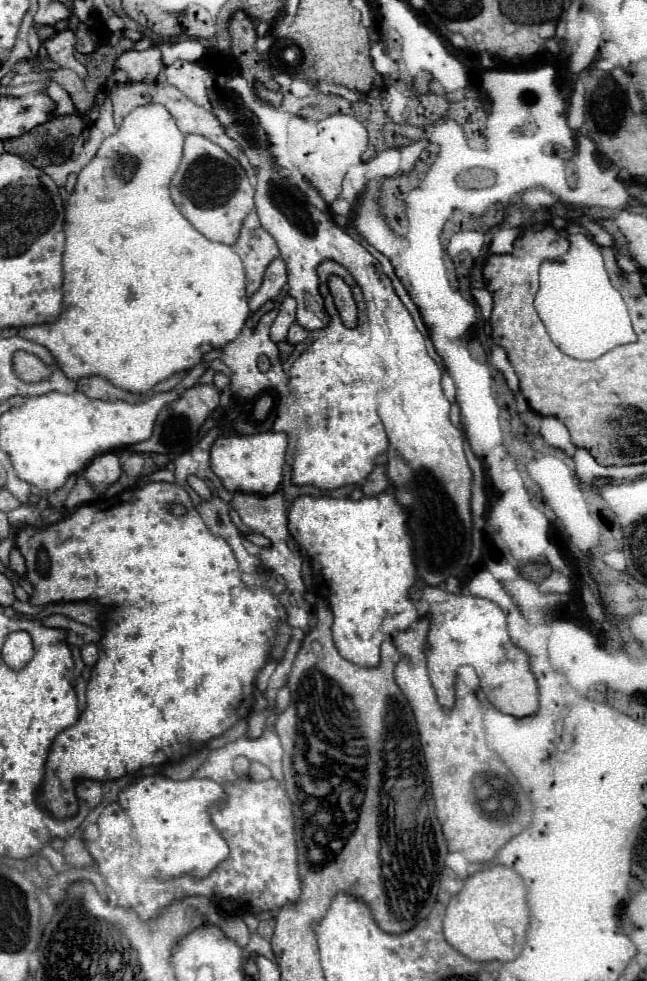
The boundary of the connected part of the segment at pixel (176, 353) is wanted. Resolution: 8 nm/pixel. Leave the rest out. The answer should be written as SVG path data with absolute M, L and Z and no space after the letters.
M162 104L138 106L124 118L118 132L108 136L102 142L96 156L78 174L76 188L70 194L68 206L64 212L64 260L62 260L62 264L64 264L64 288L62 288L64 290L64 312L52 324L24 326L18 330L18 334L22 338L26 336L28 340L46 346L52 352L56 364L64 370L64 374L70 380L80 380L84 376L102 376L108 382L112 382L116 388L122 388L126 392L148 394L158 382L166 380L172 374L190 370L192 366L202 362L204 354L232 342L240 334L240 330L242 330L242 326L250 314L248 296L246 296L246 288L244 288L244 266L242 266L240 256L236 256L232 246L212 242L206 236L202 236L182 216L182 212L176 208L176 204L170 198L170 180L172 180L172 176L180 164L180 158L182 158L182 144L184 144L184 134L178 130L170 112Z

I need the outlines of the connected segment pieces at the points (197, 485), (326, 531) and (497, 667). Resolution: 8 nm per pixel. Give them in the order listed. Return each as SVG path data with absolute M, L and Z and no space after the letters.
M190 476L190 478L188 478L188 484L190 484L190 488L192 488L202 500L208 500L208 498L212 496L212 490L208 488L208 484L206 484L202 478L198 478L198 476Z
M394 488L390 492L382 492L372 498L350 500L350 498L298 498L290 506L288 514L288 530L294 540L302 546L302 550L312 558L312 562L320 564L322 576L328 584L328 606L332 608L332 636L338 652L360 666L374 668L380 664L380 644L390 638L392 632L404 630L418 620L418 612L414 602L408 598L408 590L416 582L416 568L412 558L412 538L406 528L406 512L396 504Z
M424 586L420 590L420 598L428 602L430 618L426 646L428 674L442 706L450 708L454 704L456 670L462 664L470 664L478 672L480 688L484 690L486 698L498 710L518 718L530 716L538 710L538 688L528 666L528 656L510 642L506 616L494 602L470 594L450 594L434 586Z

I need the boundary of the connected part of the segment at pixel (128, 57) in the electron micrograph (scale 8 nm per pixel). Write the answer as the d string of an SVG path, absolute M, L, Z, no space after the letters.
M158 48L144 52L128 50L116 60L116 68L124 70L130 82L154 82L162 70L162 56Z

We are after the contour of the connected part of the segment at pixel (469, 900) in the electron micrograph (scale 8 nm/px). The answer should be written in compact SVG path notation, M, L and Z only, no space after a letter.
M492 866L468 876L464 888L450 898L444 914L444 938L474 962L510 962L522 950L526 924L528 904L524 880L508 866Z

